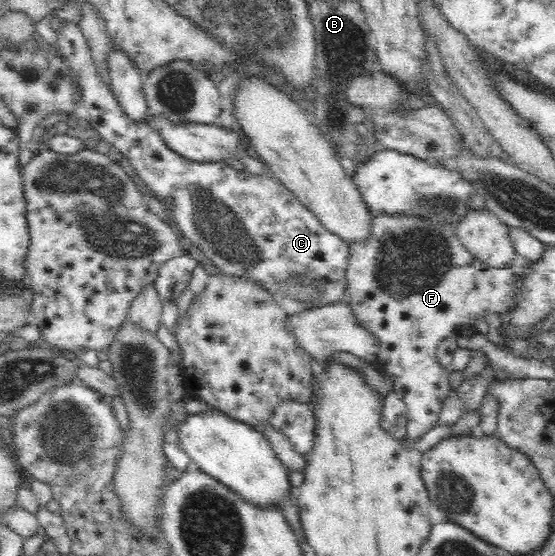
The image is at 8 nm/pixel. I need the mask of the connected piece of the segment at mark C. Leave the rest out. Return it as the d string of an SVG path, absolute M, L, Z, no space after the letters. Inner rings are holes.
M55 17L53 30L56 46L83 94L87 124L128 158L151 191L163 198L174 199L174 220L180 233L194 242L196 253L213 260L220 271L248 275L262 283L278 299L290 296L299 301L314 299L320 304L340 300L347 282L345 272L350 241L328 229L320 217L314 215L277 178L252 174L247 170L238 171L222 160L192 162L170 152L156 132L124 111L96 63L90 41L78 22ZM292 268L298 268L308 277L320 277L320 289L324 287L324 290L317 292L317 288L293 288L291 284L283 284L285 278L294 273Z

